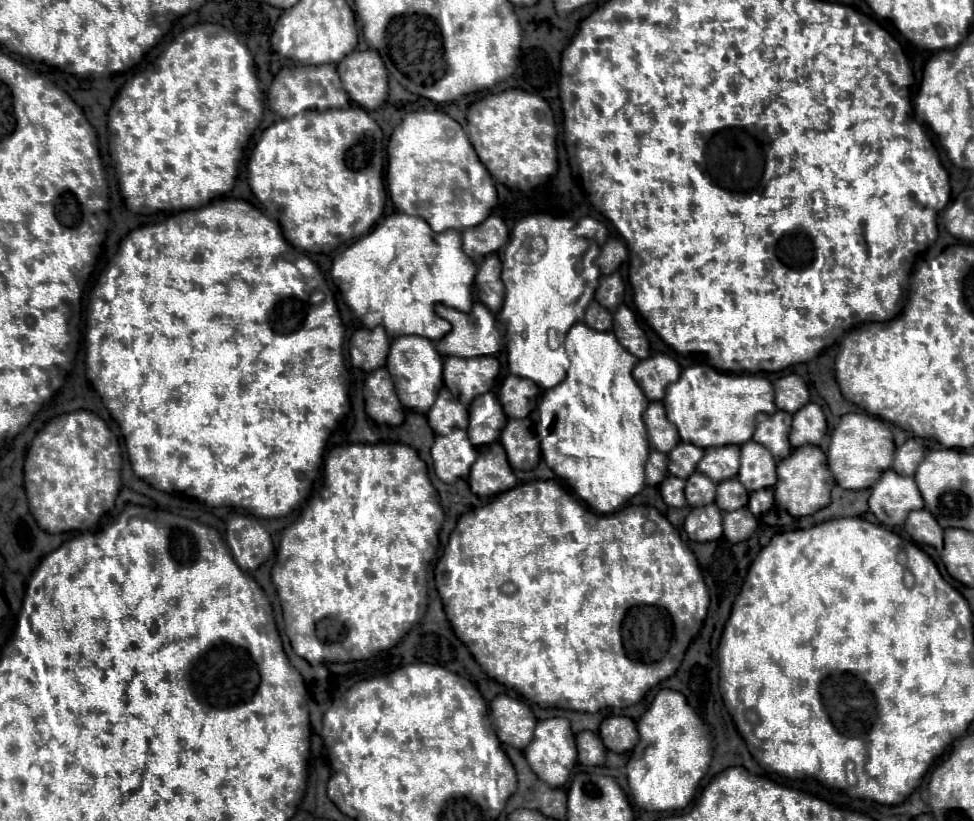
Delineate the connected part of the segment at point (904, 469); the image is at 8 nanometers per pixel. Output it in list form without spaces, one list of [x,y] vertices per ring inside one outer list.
[[[909,438],[901,448],[897,448],[893,470],[899,472],[901,476],[913,476],[915,474],[915,468],[923,460],[923,456],[925,456],[923,444],[919,444],[917,440]]]

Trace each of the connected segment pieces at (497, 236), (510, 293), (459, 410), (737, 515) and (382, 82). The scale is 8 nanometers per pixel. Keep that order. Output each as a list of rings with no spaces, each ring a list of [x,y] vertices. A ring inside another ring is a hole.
[[[489,216],[483,224],[467,228],[461,232],[463,236],[463,252],[473,260],[479,260],[487,254],[497,252],[503,244],[507,244],[509,230],[499,216]]]
[[[551,214],[524,216],[513,226],[511,240],[503,252],[501,280],[505,284],[505,300],[497,318],[507,328],[505,342],[507,342],[509,372],[515,376],[529,378],[541,388],[557,386],[565,378],[569,368],[569,358],[565,352],[549,350],[547,330],[553,328],[559,332],[559,336],[565,336],[575,322],[583,320],[583,312],[587,304],[593,300],[599,285],[599,268],[595,264],[595,259],[599,255],[599,246],[593,240],[577,238],[573,234],[573,228],[575,228],[575,222],[571,218],[555,218]]]
[[[443,390],[427,412],[427,420],[435,434],[447,434],[453,428],[467,428],[467,408]]]
[[[739,508],[735,512],[723,514],[723,534],[731,542],[745,542],[753,536],[757,528],[757,518],[747,512],[747,508]]]
[[[351,52],[337,64],[345,92],[365,110],[379,108],[387,98],[387,68],[379,52]]]

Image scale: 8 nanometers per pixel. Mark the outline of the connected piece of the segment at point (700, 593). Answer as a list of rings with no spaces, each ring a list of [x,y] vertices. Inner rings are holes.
[[[535,480],[527,484],[519,484],[503,494],[499,494],[493,502],[467,512],[459,518],[455,530],[451,532],[451,540],[435,566],[435,582],[437,592],[443,600],[445,614],[457,634],[457,638],[471,650],[481,668],[495,678],[497,682],[515,688],[527,700],[539,706],[553,706],[563,710],[577,712],[599,712],[603,708],[627,708],[639,702],[655,684],[675,674],[679,668],[683,654],[697,634],[699,628],[695,624],[703,624],[707,616],[707,586],[703,584],[703,576],[699,572],[699,564],[689,546],[681,540],[677,530],[669,524],[668,519],[657,509],[650,506],[631,505],[621,508],[611,516],[599,516],[593,510],[585,508],[573,496],[569,496],[555,480]],[[505,582],[515,582],[515,594],[503,594],[501,586]]]

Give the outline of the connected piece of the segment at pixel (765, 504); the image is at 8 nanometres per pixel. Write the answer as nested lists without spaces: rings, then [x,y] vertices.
[[[763,488],[759,492],[751,492],[747,506],[755,516],[765,514],[773,506],[773,488]]]

